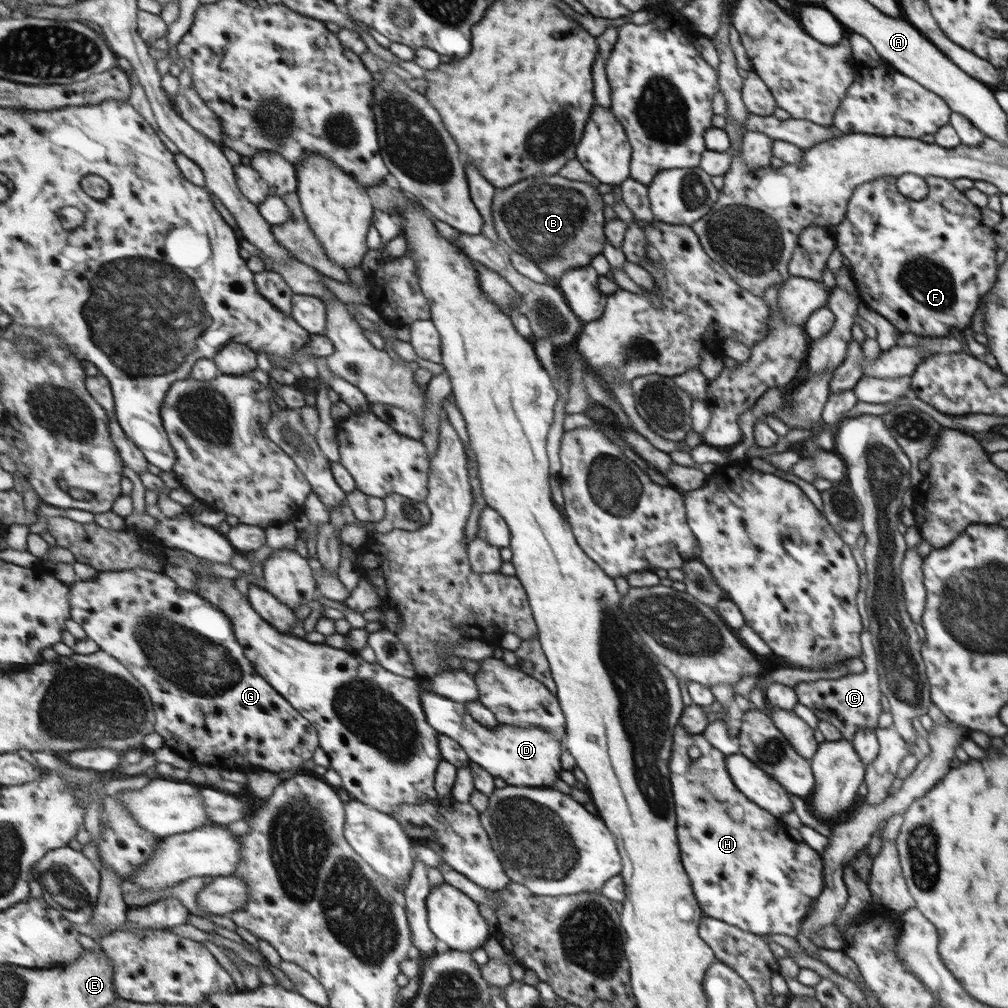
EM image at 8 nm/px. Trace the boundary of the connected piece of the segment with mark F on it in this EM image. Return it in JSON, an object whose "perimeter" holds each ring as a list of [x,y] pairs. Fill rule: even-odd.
{"perimeter":[[[883,176],[880,179],[871,180],[856,188],[852,198],[848,204],[848,214],[844,216],[842,223],[835,228],[837,236],[838,248],[844,257],[848,258],[853,272],[853,279],[857,286],[857,292],[861,300],[870,308],[881,314],[888,322],[891,322],[900,332],[912,332],[918,336],[940,336],[946,337],[950,330],[958,329],[962,331],[966,326],[970,326],[972,316],[980,304],[980,298],[985,296],[987,292],[997,283],[998,264],[996,264],[996,248],[998,245],[994,240],[994,232],[992,228],[982,224],[982,216],[980,216],[980,207],[972,206],[973,201],[969,197],[964,196],[962,192],[958,192],[952,182],[948,179],[928,176],[926,182],[929,188],[926,198],[922,200],[910,200],[903,194],[898,192],[897,177]]]}

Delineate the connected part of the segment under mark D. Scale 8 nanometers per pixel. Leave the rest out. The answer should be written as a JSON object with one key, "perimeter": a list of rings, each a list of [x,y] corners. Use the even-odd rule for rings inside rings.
{"perimeter":[[[431,691],[422,692],[422,704],[425,705],[426,716],[429,716],[430,724],[437,731],[446,736],[453,738],[466,751],[469,760],[478,764],[489,772],[492,776],[502,778],[508,785],[526,786],[526,787],[550,787],[553,786],[560,778],[562,762],[560,754],[564,752],[565,745],[561,743],[553,734],[540,727],[522,728],[516,725],[507,725],[498,723],[495,727],[486,728],[479,721],[475,721],[469,712],[468,706],[464,703],[449,700],[448,697]]]}

